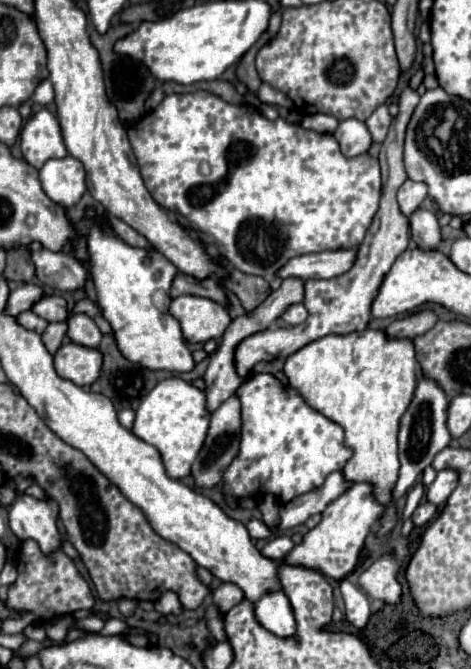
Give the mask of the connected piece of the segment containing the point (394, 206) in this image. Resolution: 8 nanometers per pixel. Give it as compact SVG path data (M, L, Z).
M404 87L400 93L400 113L394 117L390 131L382 143L380 149L380 167L382 167L382 199L380 199L380 209L374 217L372 227L366 233L364 243L358 247L356 251L356 261L354 265L332 279L310 279L304 283L304 305L308 307L308 319L302 325L294 325L294 327L286 327L286 329L266 329L260 331L256 335L246 337L238 349L236 349L236 371L240 377L248 377L252 367L260 361L272 361L272 359L286 359L292 353L296 353L298 349L302 349L304 345L326 337L326 335L348 335L348 333L356 333L356 331L364 331L370 323L370 309L372 309L372 301L376 299L380 285L386 277L386 273L390 271L392 263L396 261L396 257L408 247L410 243L410 233L408 233L408 217L402 215L398 201L396 201L396 193L400 189L400 185L408 179L406 171L404 171L404 163L402 163L402 149L404 149L404 131L406 125L412 117L412 111L416 109L420 101L420 95L410 89Z

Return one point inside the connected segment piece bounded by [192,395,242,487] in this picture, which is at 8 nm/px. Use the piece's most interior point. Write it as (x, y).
(221, 446)

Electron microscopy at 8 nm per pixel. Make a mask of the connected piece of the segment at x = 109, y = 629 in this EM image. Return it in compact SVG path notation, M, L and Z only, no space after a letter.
M110 619L106 625L104 625L104 629L102 629L102 633L104 635L120 635L120 633L128 633L128 625L126 625L126 621L122 621L122 619Z

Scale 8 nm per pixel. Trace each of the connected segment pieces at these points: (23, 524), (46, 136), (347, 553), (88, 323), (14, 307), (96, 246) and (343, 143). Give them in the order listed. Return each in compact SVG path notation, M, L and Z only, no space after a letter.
M22 495L10 507L10 529L18 539L38 541L44 553L52 553L62 547L60 533L56 531L58 505L48 501L38 501L30 495Z
M42 109L40 113L28 119L20 133L20 147L24 159L34 169L40 169L46 159L68 155L58 119L48 109Z
M356 483L326 507L326 511L322 513L322 521L302 537L302 543L294 545L286 553L284 563L294 567L318 569L332 579L344 579L356 567L354 561L358 563L364 539L380 515L382 505L372 497L372 487L366 483Z
M78 313L78 315L72 315L68 319L68 337L74 343L78 343L78 345L96 349L98 343L100 343L100 339L102 339L102 333L96 327L96 323L94 323L92 317L88 317L84 313Z
M24 283L22 287L18 287L18 289L14 289L10 293L10 299L8 299L8 305L6 305L6 313L16 317L16 315L28 311L42 297L44 297L44 291L42 291L40 285L36 285L36 283Z
M92 225L86 235L88 271L102 309L104 319L112 325L120 353L144 365L146 369L164 369L186 373L194 369L192 353L188 351L178 321L168 313L170 287L178 269L158 251L130 247L118 235L104 233L100 225Z
M358 119L340 121L338 129L334 131L334 137L340 143L340 149L346 157L356 157L356 155L366 153L372 143L366 123Z

